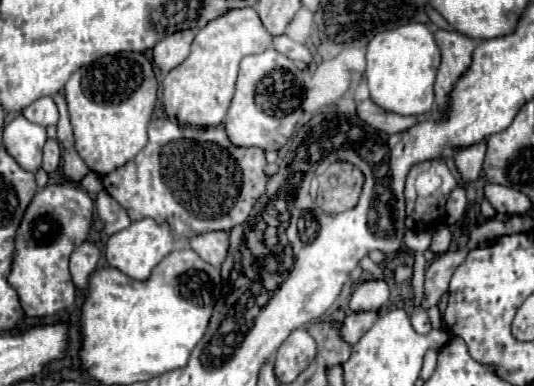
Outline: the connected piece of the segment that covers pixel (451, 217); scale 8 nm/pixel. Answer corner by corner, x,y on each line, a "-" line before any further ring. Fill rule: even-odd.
455,188
447,200
447,224
455,226
463,222
467,212
467,194
465,188

